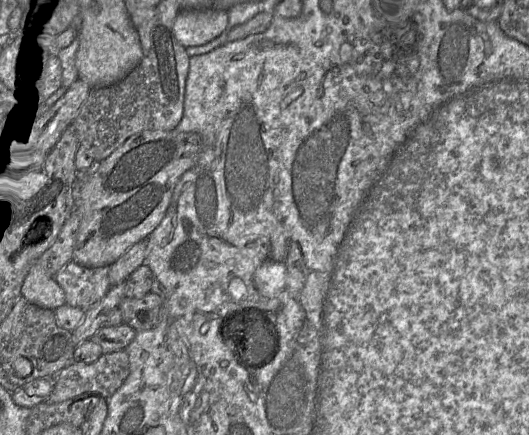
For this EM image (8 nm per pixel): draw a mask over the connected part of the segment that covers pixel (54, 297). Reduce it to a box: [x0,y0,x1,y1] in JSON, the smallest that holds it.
[21,263,66,310]

